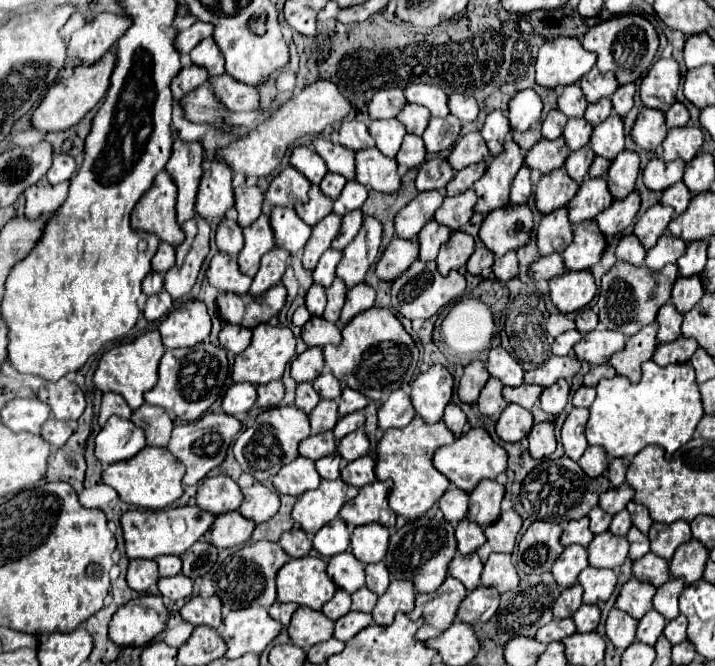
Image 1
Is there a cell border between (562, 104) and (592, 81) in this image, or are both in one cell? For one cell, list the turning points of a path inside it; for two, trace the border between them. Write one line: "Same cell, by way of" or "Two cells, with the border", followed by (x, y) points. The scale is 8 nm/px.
Two cells, with the border (578, 83), (578, 85), (581, 87), (581, 90), (583, 91), (583, 94), (585, 95), (585, 98), (587, 99), (588, 104)

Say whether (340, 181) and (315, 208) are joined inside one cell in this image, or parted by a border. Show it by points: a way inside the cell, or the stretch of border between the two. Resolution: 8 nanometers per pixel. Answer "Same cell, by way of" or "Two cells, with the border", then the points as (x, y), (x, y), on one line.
Two cells, with the border (319, 185), (320, 189), (325, 193), (325, 196), (328, 196), (331, 200), (334, 201)

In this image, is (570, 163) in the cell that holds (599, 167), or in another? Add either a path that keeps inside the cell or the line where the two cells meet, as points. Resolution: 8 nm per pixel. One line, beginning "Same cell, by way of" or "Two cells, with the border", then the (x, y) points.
Two cells, with the border (588, 177), (589, 168), (591, 167), (591, 164), (593, 163), (593, 160), (596, 158), (596, 156)

